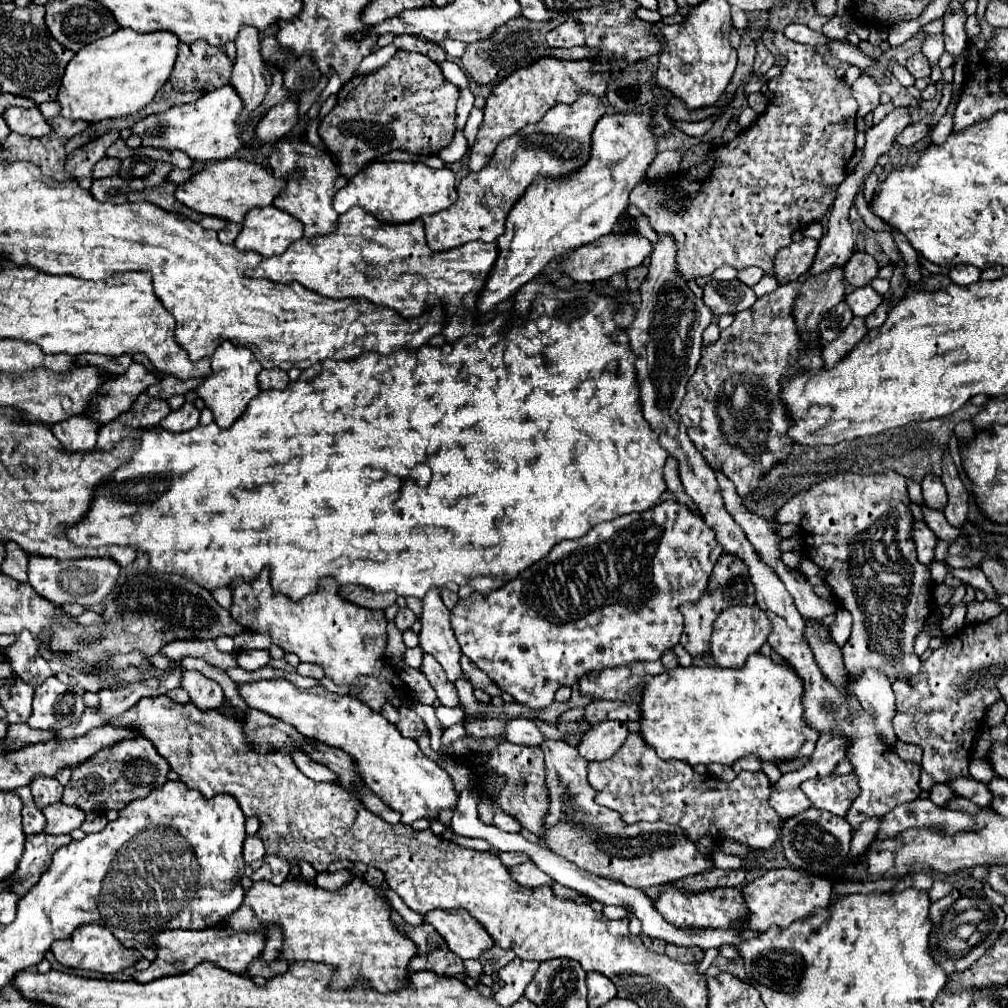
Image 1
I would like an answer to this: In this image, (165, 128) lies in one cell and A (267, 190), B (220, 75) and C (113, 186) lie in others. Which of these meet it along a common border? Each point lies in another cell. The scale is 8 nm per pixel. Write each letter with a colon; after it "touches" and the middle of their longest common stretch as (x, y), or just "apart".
A: touches (218, 161)
B: touches (214, 89)
C: apart

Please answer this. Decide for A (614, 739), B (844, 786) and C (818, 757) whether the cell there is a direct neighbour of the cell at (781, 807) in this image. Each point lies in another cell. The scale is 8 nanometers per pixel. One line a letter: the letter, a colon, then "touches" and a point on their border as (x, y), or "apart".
A: apart
B: touches (806, 796)
C: touches (784, 789)

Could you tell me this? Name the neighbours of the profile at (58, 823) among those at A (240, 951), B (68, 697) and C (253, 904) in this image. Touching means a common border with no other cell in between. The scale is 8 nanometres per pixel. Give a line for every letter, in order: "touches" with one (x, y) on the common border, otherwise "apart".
A: apart
B: apart
C: apart

